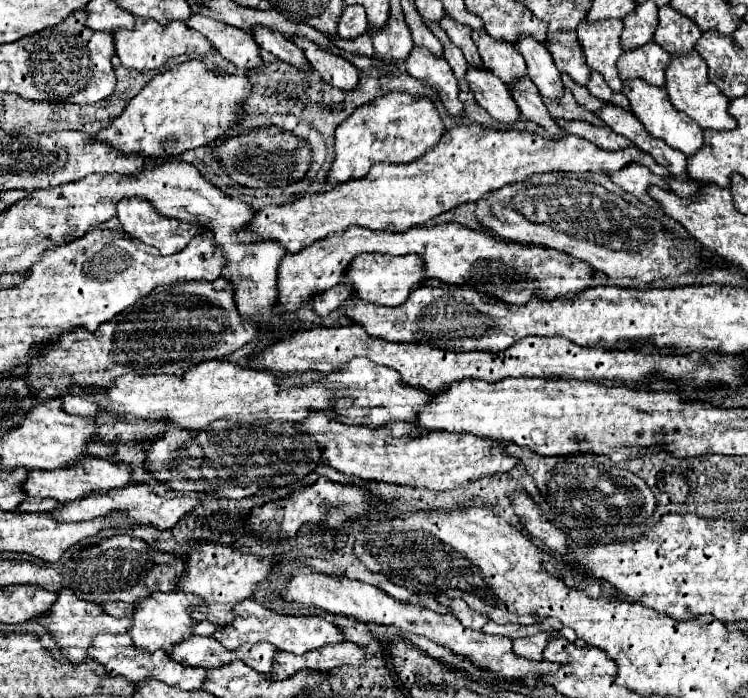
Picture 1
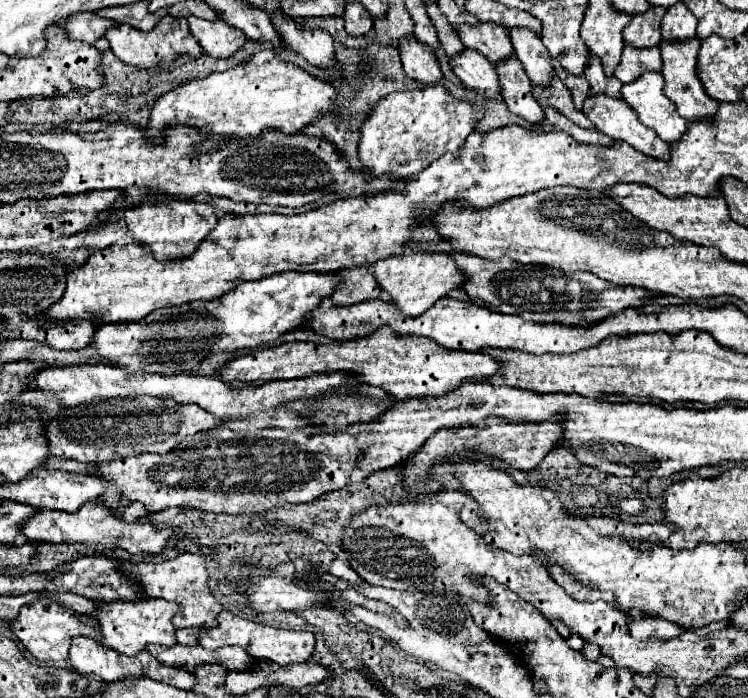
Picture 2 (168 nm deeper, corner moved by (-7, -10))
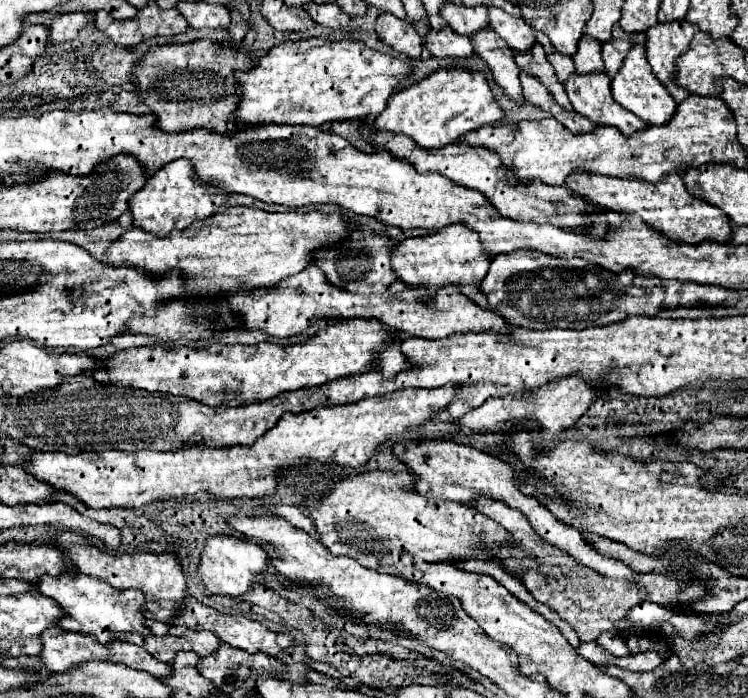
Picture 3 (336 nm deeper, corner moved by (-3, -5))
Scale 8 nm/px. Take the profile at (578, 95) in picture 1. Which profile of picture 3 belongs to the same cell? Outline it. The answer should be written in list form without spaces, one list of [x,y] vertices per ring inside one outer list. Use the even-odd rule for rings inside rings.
[[[537,32],[537,40],[543,44],[543,48],[545,48],[545,52],[547,52],[547,60],[551,62],[551,66],[553,66],[555,72],[557,72],[557,80],[559,80],[561,84],[565,84],[565,80],[575,72],[575,70],[573,70],[573,60],[571,60],[571,56],[557,54],[557,50],[551,46],[549,36],[547,36],[545,32]]]

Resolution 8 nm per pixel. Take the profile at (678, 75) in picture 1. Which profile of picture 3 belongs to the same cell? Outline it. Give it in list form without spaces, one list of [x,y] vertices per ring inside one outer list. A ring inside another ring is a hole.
[[[687,20],[665,24],[659,22],[655,28],[649,28],[645,32],[645,56],[653,68],[653,74],[669,90],[675,102],[683,102],[683,98],[689,96],[687,90],[679,90],[679,86],[675,84],[675,60],[689,48],[695,32],[697,26],[689,24]]]

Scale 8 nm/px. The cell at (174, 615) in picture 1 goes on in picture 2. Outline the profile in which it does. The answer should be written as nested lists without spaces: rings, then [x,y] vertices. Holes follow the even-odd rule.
[[[143,599],[143,601],[133,601],[133,603],[99,601],[97,605],[99,605],[99,611],[95,613],[95,619],[101,625],[101,633],[103,633],[101,643],[105,647],[111,647],[119,651],[121,655],[135,657],[147,645],[165,645],[165,647],[177,645],[173,615],[177,615],[179,603],[171,603],[165,599]]]

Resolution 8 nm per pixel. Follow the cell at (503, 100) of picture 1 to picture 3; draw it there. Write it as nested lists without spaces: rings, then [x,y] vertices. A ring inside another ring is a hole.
[[[449,26],[443,30],[429,30],[425,36],[425,48],[437,58],[467,58],[473,54],[471,40],[455,34]]]

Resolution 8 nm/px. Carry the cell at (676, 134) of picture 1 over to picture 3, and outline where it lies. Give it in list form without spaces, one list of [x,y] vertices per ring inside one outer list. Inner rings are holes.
[[[633,46],[629,50],[621,70],[611,80],[611,92],[613,92],[613,98],[623,108],[631,110],[635,116],[639,116],[647,124],[665,124],[665,122],[669,122],[671,116],[675,114],[675,108],[677,108],[677,102],[671,98],[667,88],[661,82],[657,82],[655,74],[651,72],[651,66],[645,58],[643,46]]]

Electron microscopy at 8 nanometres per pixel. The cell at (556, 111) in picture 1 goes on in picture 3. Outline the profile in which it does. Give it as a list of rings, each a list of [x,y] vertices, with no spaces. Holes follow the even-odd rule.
[[[535,42],[535,46],[531,46],[531,50],[527,50],[527,54],[519,54],[515,52],[515,62],[521,70],[525,72],[531,72],[535,78],[539,78],[547,88],[549,92],[555,96],[555,100],[565,108],[565,110],[573,110],[567,94],[565,94],[565,88],[563,84],[557,80],[555,76],[555,70],[553,66],[547,62],[545,58],[545,50],[539,42]]]

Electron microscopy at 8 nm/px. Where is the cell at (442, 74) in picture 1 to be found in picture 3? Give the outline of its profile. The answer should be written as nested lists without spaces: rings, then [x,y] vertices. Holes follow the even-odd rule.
[[[379,14],[377,18],[377,36],[391,46],[393,50],[407,54],[409,58],[419,58],[421,50],[423,50],[423,40],[417,34],[417,30],[413,28],[411,22],[407,20],[399,20],[393,14]]]

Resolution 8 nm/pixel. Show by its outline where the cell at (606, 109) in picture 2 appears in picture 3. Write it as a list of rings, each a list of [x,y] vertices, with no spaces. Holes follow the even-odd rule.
[[[605,72],[571,74],[565,82],[565,92],[573,104],[573,110],[599,126],[615,126],[625,136],[643,130],[647,124],[613,100],[609,82],[611,78]]]

